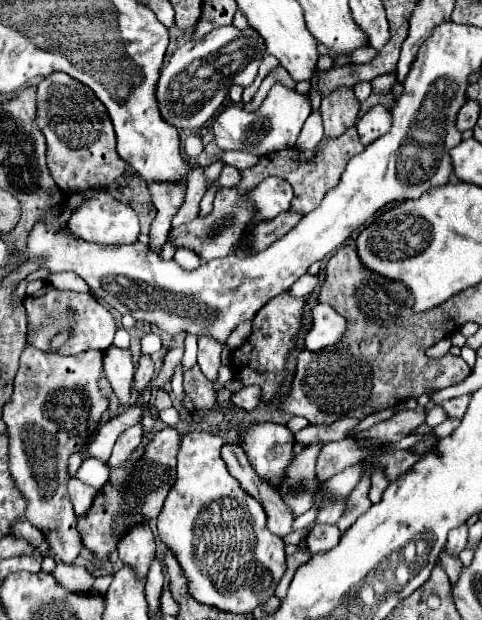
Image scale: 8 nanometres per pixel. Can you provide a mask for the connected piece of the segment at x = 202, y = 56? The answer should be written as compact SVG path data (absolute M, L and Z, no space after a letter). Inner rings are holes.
M234 25L218 27L218 29L214 29L210 35L206 35L200 41L184 43L182 47L178 47L174 51L174 55L168 61L168 65L160 73L158 103L160 103L160 113L162 113L164 121L174 125L176 129L198 131L218 111L218 107L222 105L224 97L228 95L228 89L230 89L232 83L248 87L254 81L258 65L260 65L260 59L264 55L266 55L266 47L264 47L262 37L258 33L254 33L252 29L240 31ZM236 39L246 39L248 47L254 49L254 57L250 57L250 61L240 71L226 69L226 63L210 63L210 57L214 53L218 53L222 47L226 47L228 43L232 43Z

